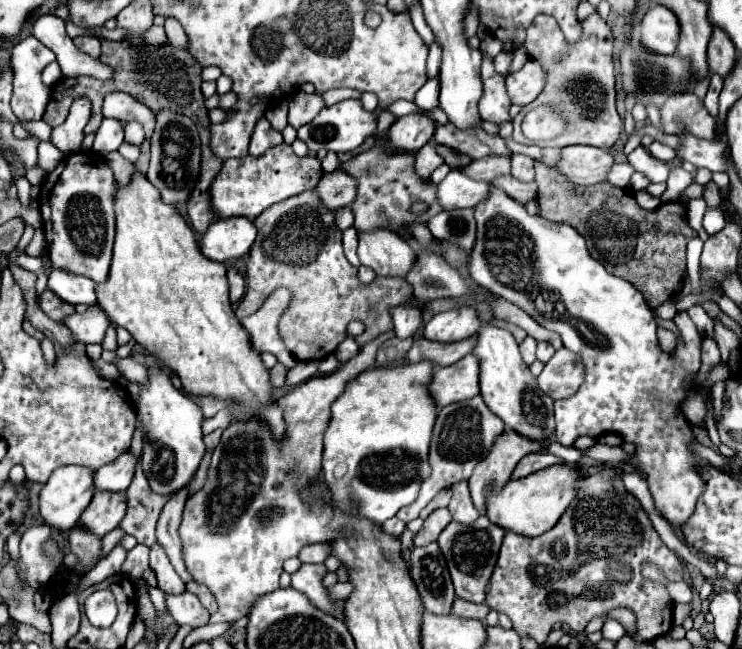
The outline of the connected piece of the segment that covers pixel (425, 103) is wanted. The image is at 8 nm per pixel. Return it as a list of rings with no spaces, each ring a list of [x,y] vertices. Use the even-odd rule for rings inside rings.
[[[430,78],[416,94],[414,102],[418,108],[436,108],[438,106],[438,92],[440,92],[440,80]]]

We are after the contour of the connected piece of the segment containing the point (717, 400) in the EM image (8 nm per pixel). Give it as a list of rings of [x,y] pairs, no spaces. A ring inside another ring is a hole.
[[[719,381],[712,388],[712,397],[714,405],[714,420],[718,420],[722,411],[725,382]]]

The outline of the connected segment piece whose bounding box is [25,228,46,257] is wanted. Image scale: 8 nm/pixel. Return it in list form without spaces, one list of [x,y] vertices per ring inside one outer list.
[[[38,228],[35,230],[34,236],[27,246],[26,254],[31,257],[38,257],[42,248],[46,245],[46,240],[44,236],[44,232],[42,228]]]

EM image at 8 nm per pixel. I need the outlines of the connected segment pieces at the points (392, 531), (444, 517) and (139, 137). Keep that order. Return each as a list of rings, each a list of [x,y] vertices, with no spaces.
[[[390,518],[390,520],[386,520],[382,524],[382,532],[390,534],[390,536],[396,536],[396,538],[400,538],[400,534],[404,532],[404,528],[406,528],[406,524],[402,524],[398,518]]]
[[[438,508],[434,510],[422,524],[420,532],[414,536],[414,544],[416,546],[426,546],[430,542],[434,542],[438,538],[438,534],[446,528],[446,524],[452,520],[448,508]]]
[[[126,122],[124,124],[124,132],[126,132],[126,142],[132,142],[132,144],[142,144],[144,140],[144,132],[142,132],[142,126],[138,126],[138,122]]]

